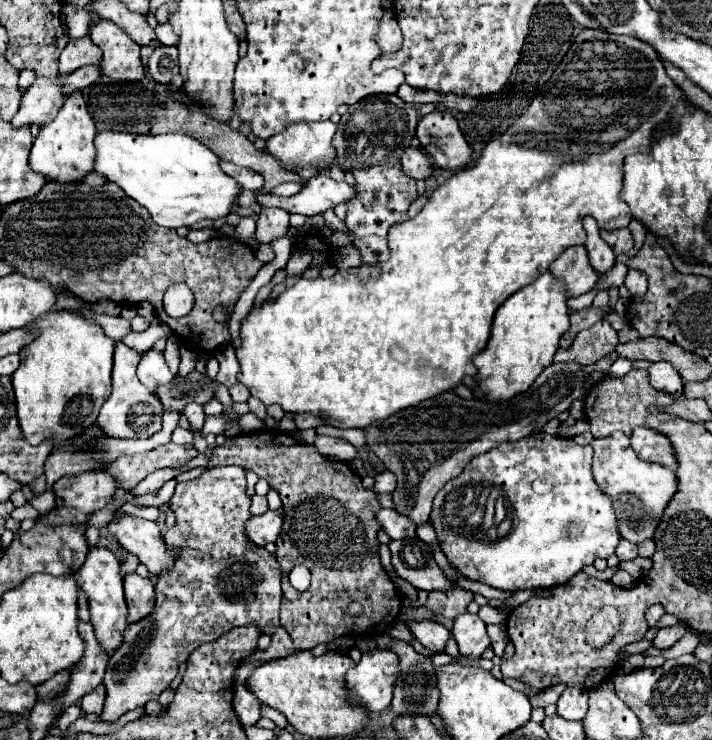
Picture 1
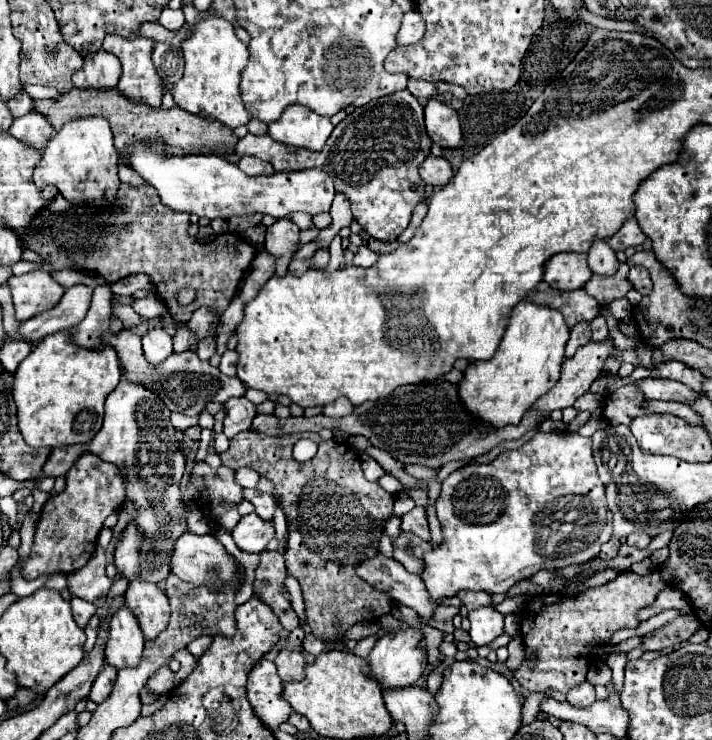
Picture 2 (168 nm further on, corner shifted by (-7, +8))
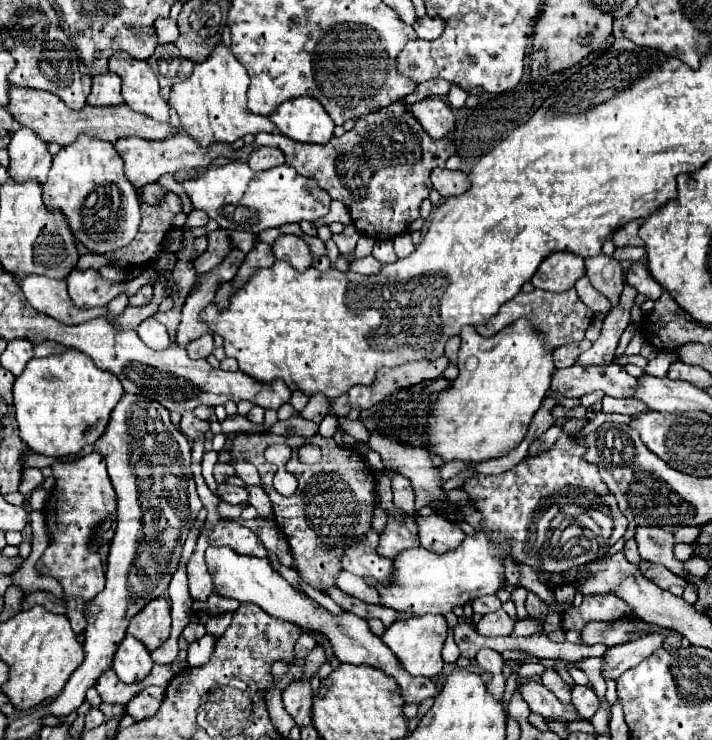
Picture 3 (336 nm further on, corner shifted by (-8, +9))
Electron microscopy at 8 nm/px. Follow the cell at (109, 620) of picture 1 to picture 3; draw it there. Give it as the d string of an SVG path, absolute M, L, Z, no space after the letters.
M126 635L116 649L112 669L124 683L134 683L138 679L144 679L150 673L152 665L154 661L146 645L136 637Z

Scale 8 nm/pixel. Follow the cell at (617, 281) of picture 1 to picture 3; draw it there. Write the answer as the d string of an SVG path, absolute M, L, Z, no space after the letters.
M582 277L578 283L576 283L576 291L578 291L578 297L596 313L596 317L604 317L612 305L610 305L610 299L606 299L600 291L596 291L592 287L592 283L588 281L588 277Z

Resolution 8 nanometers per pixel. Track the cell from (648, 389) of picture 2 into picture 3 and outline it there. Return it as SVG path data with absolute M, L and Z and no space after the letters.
M610 363L606 367L572 365L566 369L556 369L550 389L564 397L582 397L596 389L610 397L632 397L638 387L638 377L632 377L620 365Z

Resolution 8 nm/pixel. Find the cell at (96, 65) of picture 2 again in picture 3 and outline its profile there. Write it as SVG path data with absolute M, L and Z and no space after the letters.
M112 71L92 77L92 91L88 95L90 105L120 105L120 77Z

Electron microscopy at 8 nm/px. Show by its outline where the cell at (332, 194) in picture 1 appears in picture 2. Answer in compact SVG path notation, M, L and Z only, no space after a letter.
M149 142L149 144L135 144L131 148L131 168L135 172L139 172L147 184L151 184L153 188L157 188L159 198L165 206L169 206L175 212L187 212L187 214L197 214L197 216L207 216L209 220L213 218L223 218L229 220L231 216L247 216L247 214L269 214L275 218L285 218L293 212L307 212L311 216L321 214L321 212L329 212L331 202L333 202L333 180L313 168L313 170L287 170L287 172L273 172L269 176L261 174L261 176L247 176L245 172L241 172L237 168L237 164L227 162L221 156L165 156L161 158L159 152L165 148L165 144L161 142Z

